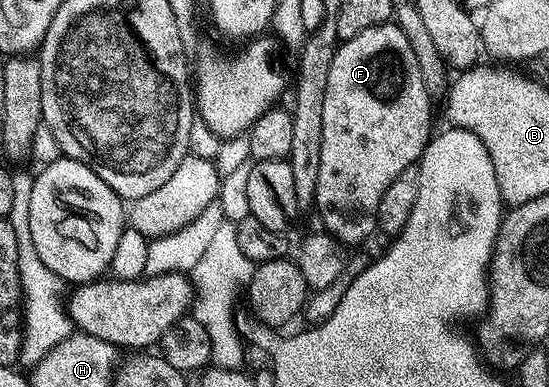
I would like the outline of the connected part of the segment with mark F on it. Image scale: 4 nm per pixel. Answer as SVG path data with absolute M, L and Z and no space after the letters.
M394 22L378 24L369 30L361 30L357 38L342 41L333 54L333 66L329 66L329 82L325 86L325 110L321 114L321 171L317 174L317 190L315 191L314 211L325 218L325 226L331 235L337 237L344 245L359 244L372 231L376 231L375 211L381 202L381 194L389 190L389 186L401 174L401 170L418 165L423 157L427 141L433 135L431 128L431 104L433 98L425 90L425 78L421 78L421 66L417 66L417 54L413 54L413 46L409 46L409 38L401 34Z

